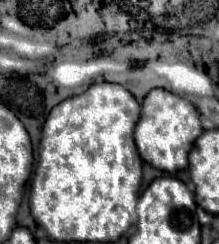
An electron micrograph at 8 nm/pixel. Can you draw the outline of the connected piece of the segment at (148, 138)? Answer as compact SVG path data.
M155 88L143 100L141 120L135 126L135 144L141 158L147 164L165 172L177 172L187 168L187 154L201 132L203 128L201 128L199 112L189 100L173 92L167 92L163 88Z

